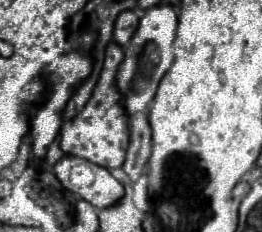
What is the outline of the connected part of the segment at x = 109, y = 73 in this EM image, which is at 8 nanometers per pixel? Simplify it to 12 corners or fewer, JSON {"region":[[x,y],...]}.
{"region":[[106,47],[96,93],[60,127],[60,149],[100,167],[122,167],[128,131]]}

